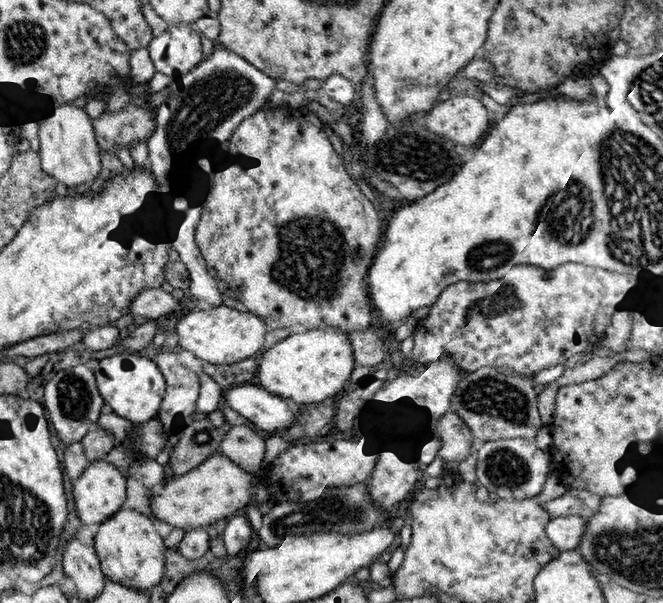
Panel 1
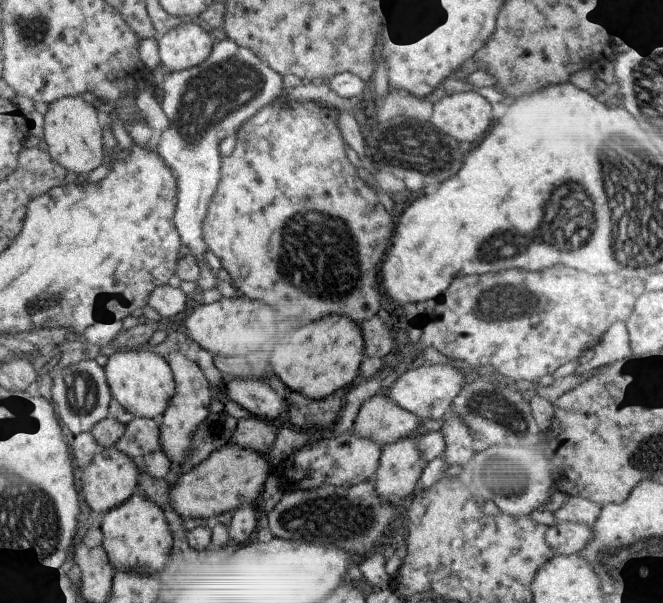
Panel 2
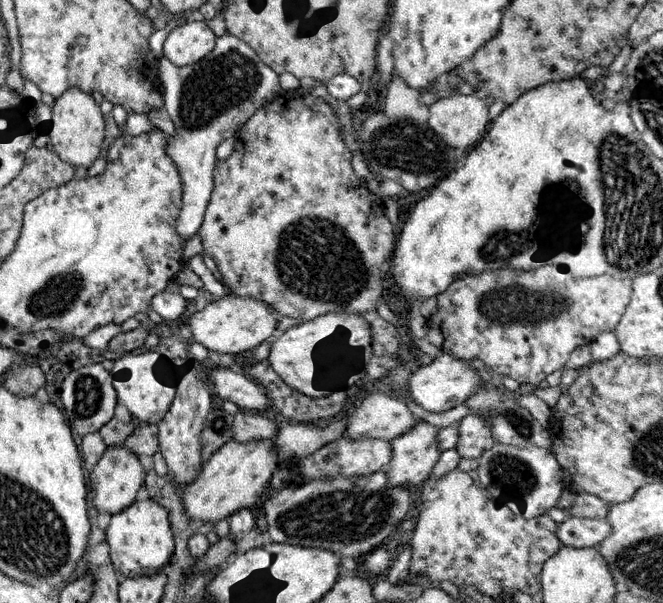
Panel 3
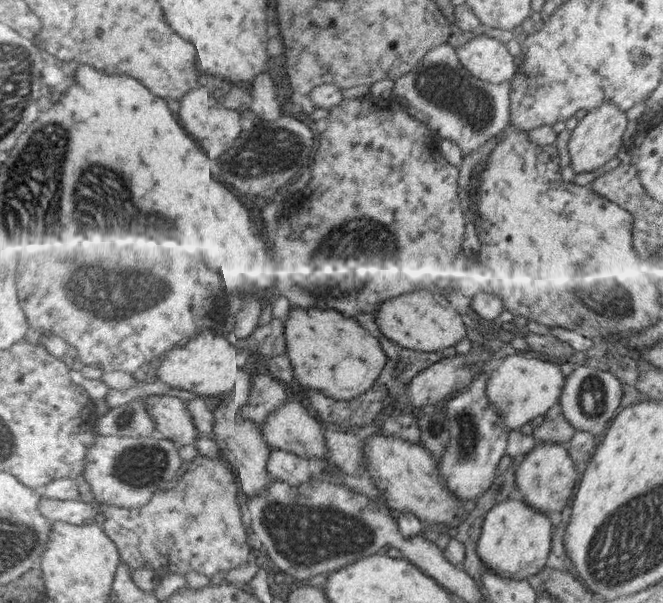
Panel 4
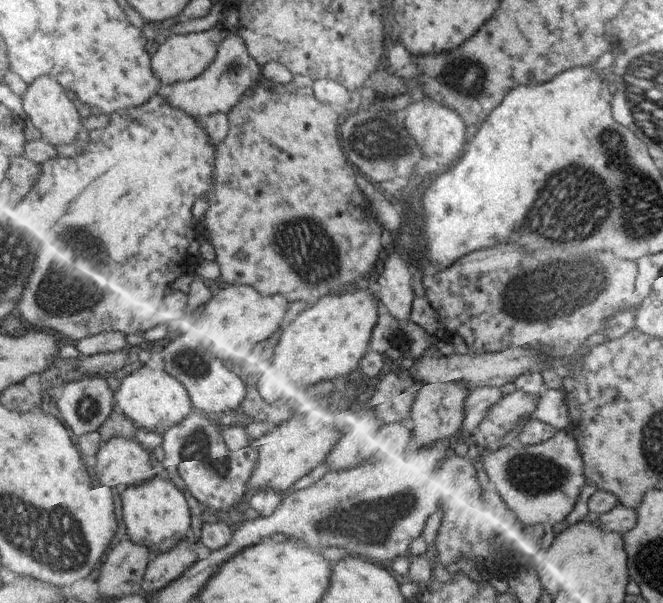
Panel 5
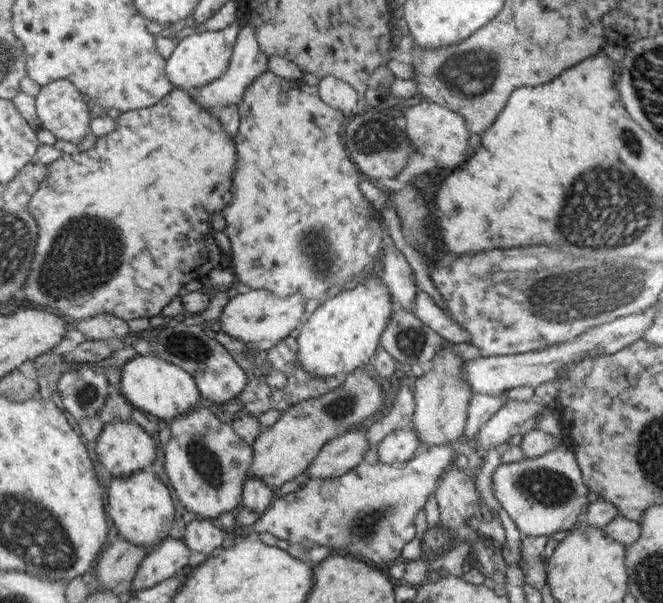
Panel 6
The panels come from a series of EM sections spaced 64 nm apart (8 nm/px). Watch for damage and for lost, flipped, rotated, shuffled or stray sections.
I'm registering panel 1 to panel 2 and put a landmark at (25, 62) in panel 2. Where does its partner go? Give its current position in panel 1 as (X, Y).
(20, 69)

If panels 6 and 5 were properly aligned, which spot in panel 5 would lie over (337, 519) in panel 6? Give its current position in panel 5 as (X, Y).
(348, 516)

